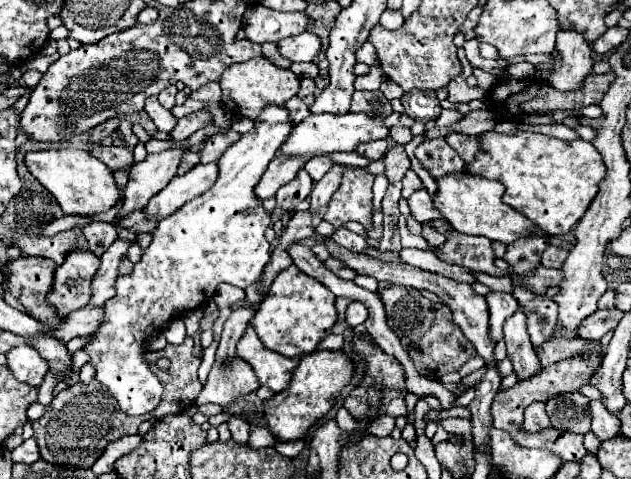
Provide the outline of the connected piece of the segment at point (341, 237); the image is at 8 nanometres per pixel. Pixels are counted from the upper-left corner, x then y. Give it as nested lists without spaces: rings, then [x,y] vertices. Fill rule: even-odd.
[[[345,228],[335,230],[335,234],[333,234],[331,238],[333,238],[339,246],[343,246],[343,248],[347,248],[347,250],[355,252],[355,254],[365,254],[365,250],[369,248],[369,244],[365,242],[365,238],[363,238],[363,236],[353,234],[353,232],[345,230]]]

